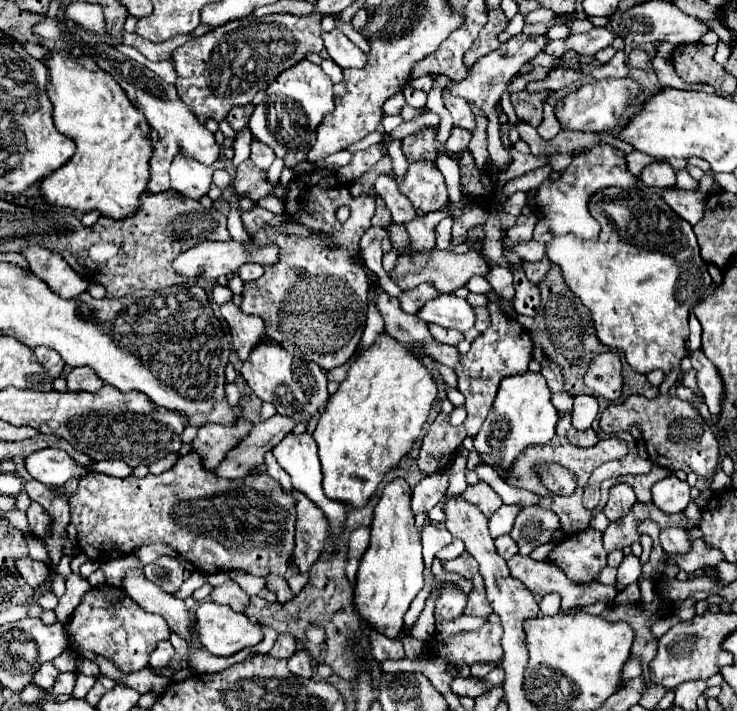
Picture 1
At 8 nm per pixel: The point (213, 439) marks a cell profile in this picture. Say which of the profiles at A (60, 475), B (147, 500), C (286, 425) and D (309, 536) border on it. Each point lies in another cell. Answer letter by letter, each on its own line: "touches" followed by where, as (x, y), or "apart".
A: apart
B: touches (202, 460)
C: touches (233, 447)
D: apart

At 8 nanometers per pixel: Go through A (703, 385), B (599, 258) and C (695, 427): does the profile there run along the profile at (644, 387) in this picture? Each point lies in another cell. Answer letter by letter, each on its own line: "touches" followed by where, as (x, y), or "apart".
A: apart
B: touches (636, 371)
C: touches (649, 397)

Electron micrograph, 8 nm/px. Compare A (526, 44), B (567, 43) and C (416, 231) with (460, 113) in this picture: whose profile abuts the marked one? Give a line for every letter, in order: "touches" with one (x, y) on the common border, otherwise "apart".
A: touches (458, 97)
B: apart
C: apart

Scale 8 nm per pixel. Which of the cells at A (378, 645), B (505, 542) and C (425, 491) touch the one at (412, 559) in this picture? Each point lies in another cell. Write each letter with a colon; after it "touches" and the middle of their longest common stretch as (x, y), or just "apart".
A: touches (384, 634)
B: apart
C: touches (411, 499)

